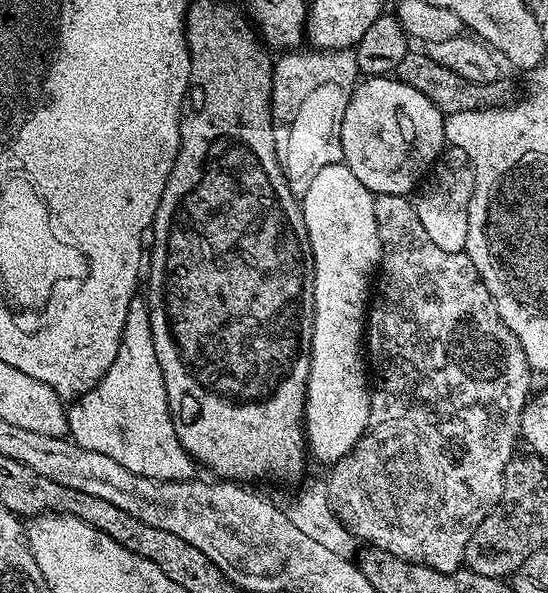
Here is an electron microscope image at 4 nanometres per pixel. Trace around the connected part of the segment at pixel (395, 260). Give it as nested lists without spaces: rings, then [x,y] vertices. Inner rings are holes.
[[[374,196],[373,205],[381,243],[381,262],[379,275],[375,280],[375,295],[367,312],[367,360],[371,365],[369,425],[356,446],[328,469],[330,506],[343,526],[357,537],[358,541],[374,548],[382,548],[399,558],[409,560],[413,564],[422,564],[431,570],[455,572],[462,567],[465,548],[471,542],[475,530],[501,500],[505,489],[505,471],[518,451],[517,440],[519,444],[522,439],[521,415],[531,399],[531,369],[519,338],[515,338],[507,322],[503,322],[497,303],[491,298],[479,270],[475,270],[475,262],[471,262],[468,254],[465,251],[442,250],[435,246],[435,242],[431,242],[431,237],[427,235],[427,230],[423,230],[423,222],[419,222],[419,214],[415,214],[409,196]]]

